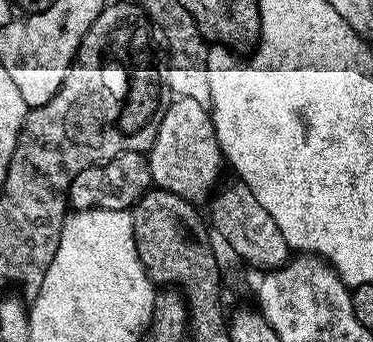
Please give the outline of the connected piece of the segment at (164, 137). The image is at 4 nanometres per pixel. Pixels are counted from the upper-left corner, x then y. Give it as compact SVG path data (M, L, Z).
M184 96L174 97L172 101L162 111L157 138L147 152L151 180L158 188L169 190L191 203L201 204L218 185L221 166L225 164L223 152L207 106Z

